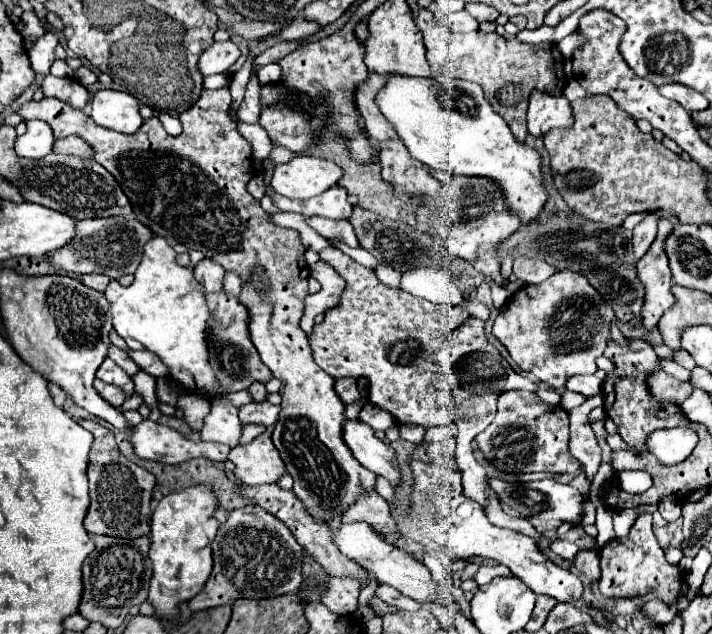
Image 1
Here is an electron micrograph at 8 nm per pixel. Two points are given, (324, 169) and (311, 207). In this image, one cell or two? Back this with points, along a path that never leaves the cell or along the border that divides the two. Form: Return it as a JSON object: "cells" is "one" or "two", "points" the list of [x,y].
{"cells":"two","points":[[271,185],[278,194],[292,200],[301,201],[319,196],[332,188],[332,186],[337,185]]}

